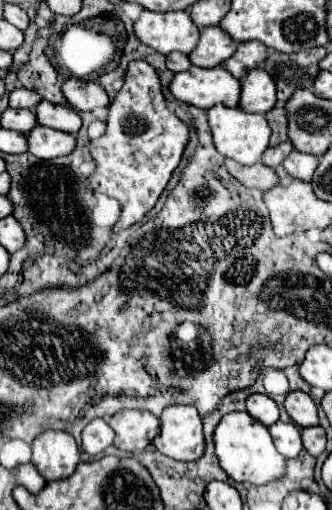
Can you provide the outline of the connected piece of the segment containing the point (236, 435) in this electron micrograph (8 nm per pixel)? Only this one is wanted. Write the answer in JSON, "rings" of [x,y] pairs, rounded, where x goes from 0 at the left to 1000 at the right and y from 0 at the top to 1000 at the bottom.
{"rings":[[[693,808],[681,812],[645,847],[651,894],[669,922],[711,945],[795,953],[831,941],[849,941],[861,929],[861,898],[831,882],[807,839],[765,824],[747,808]]]}

